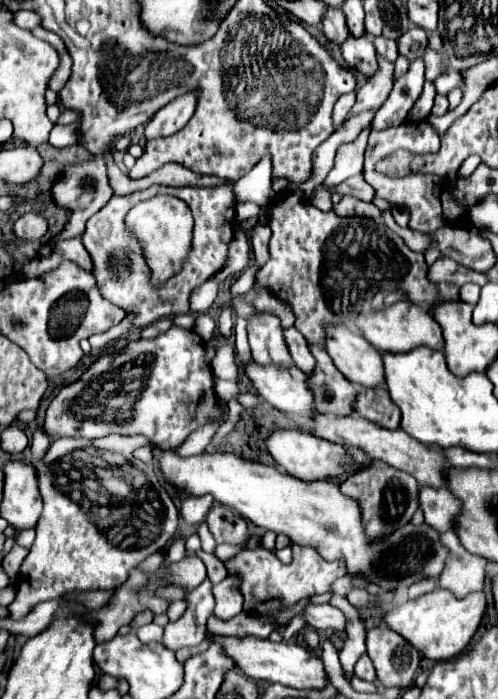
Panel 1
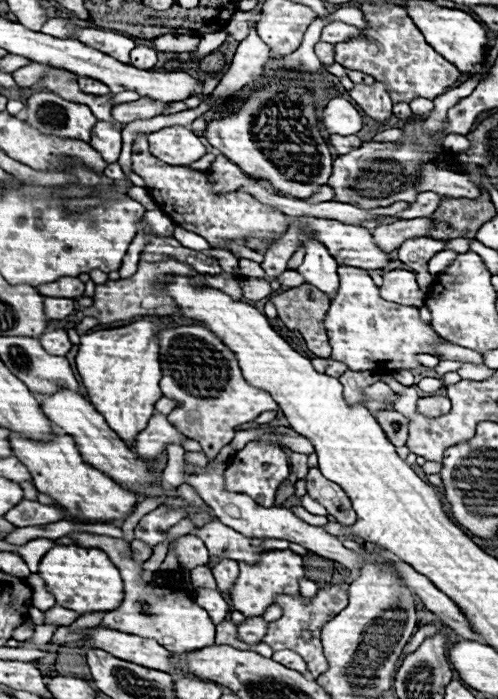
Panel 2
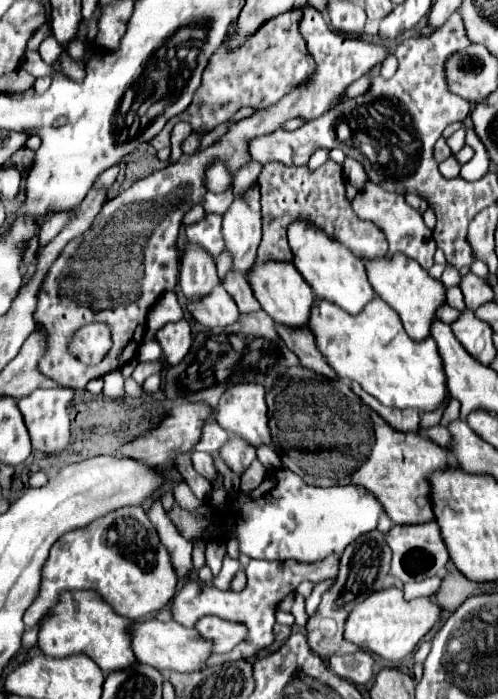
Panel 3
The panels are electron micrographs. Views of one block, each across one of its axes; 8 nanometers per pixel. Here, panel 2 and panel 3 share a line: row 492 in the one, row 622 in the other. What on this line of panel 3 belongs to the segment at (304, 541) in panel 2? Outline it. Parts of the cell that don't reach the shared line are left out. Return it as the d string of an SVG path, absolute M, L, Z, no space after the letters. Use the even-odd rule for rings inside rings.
M204 616L198 624L196 630L214 642L214 652L230 652L236 644L240 644L246 634L248 628L244 624L236 624L236 622L228 622L224 618L216 618L216 616Z

